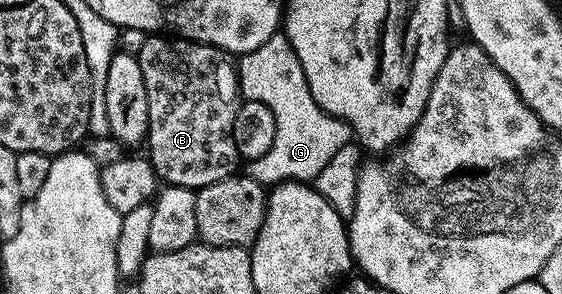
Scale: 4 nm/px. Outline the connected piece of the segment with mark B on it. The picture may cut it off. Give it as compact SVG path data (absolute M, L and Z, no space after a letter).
M150 35L136 56L140 71L144 71L144 87L148 90L148 131L144 145L150 148L148 160L159 182L197 191L220 179L235 176L240 169L240 158L232 127L236 123L240 90L238 70L231 54L199 41L175 39L170 35Z

